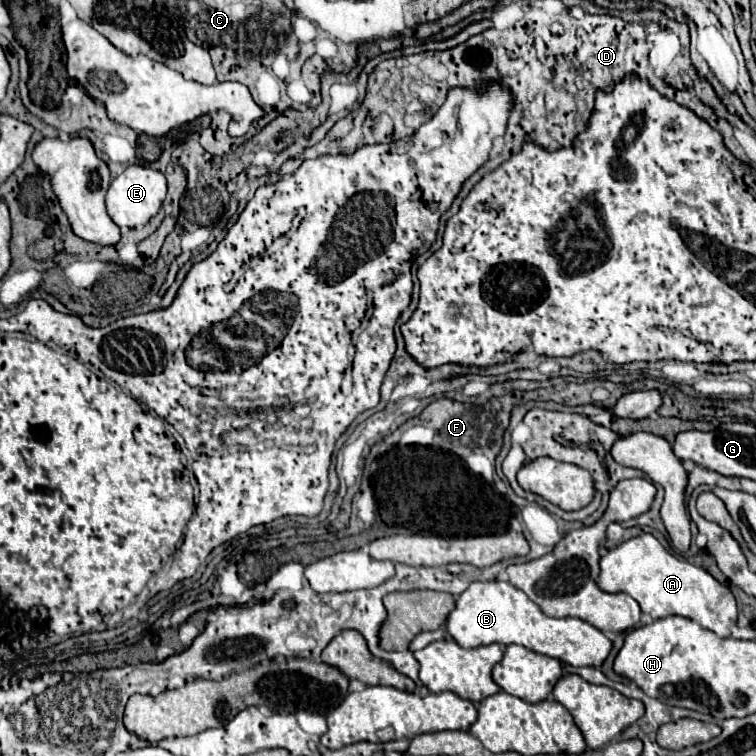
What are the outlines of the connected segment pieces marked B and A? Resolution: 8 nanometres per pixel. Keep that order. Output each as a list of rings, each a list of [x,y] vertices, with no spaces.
[[[473,582],[459,598],[457,606],[447,618],[447,632],[463,648],[477,648],[487,644],[521,644],[533,652],[557,658],[571,666],[595,666],[607,660],[613,642],[595,626],[579,618],[549,618],[541,608],[529,600],[525,592],[509,582]]]
[[[651,534],[635,536],[609,550],[601,558],[597,584],[603,592],[629,594],[653,620],[673,614],[683,616],[715,632],[719,638],[731,636],[731,626],[737,622],[737,602],[731,590],[717,582],[707,570],[671,556]]]

